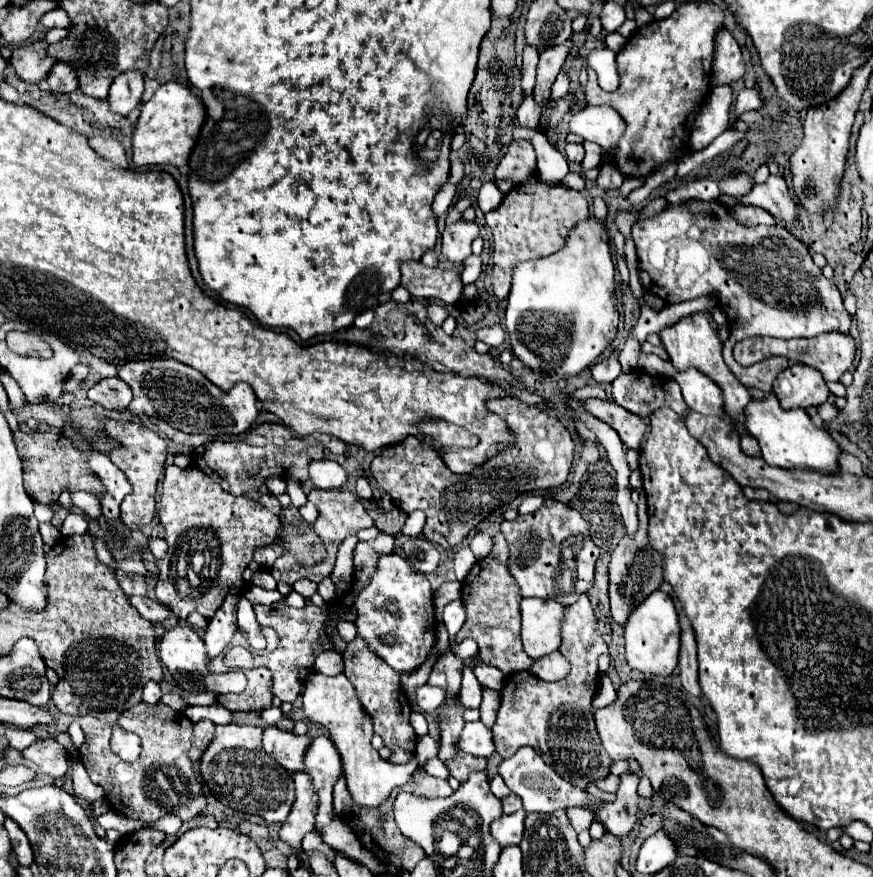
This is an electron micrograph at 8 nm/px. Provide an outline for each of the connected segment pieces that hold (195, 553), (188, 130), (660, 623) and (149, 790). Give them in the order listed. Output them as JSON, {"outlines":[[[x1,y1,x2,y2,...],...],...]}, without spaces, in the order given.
{"outlines":[[[169,465,165,469,161,509,157,515,159,515,159,523,167,531,165,541,169,545,169,551,165,559,157,561,159,579,155,593,157,593,157,601,167,605,179,619,187,619,187,615,193,611,201,613,205,619,211,619,229,591,235,593,243,591,249,585,253,571,257,571,257,565,253,563,255,547,273,543,281,527,279,517,269,509,265,509,261,503,227,493,225,489,221,489,219,483,215,483,197,467,179,469,177,465]],[[169,81,161,85,155,95,141,107,139,121,133,133,133,163,135,167,149,165,173,165,183,167,191,157,191,147,199,137,205,119,203,101,193,95,185,85]],[[661,589,653,591,627,619,625,629,625,653,631,669,651,675,673,675,679,659,679,621,673,599]],[[139,703,125,711,119,717,119,725,125,731,133,731,143,739,143,751,135,763,121,761,109,749,109,723,85,715,79,717,79,725,85,733,85,743,79,749,81,763,85,765,91,781,103,787,105,799,113,811,147,823,155,823,163,815,177,815,181,821,189,821,205,813,207,799,201,791,201,783,197,781,193,763,189,759,193,723,185,717,185,713,177,713,163,703]]]}

